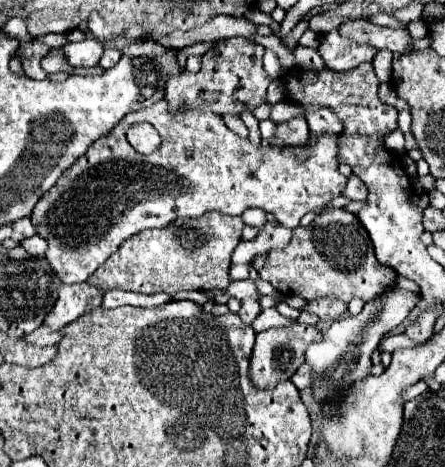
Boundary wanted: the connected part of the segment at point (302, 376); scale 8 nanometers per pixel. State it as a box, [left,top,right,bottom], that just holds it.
[290,365,310,389]

